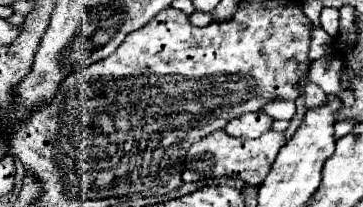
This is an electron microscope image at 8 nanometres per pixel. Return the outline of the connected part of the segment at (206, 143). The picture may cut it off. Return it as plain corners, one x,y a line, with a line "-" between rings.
216,130
214,134
206,136
202,142
196,142
186,156
184,162
184,182
200,182
204,178
220,178
220,176
230,176
244,180
246,186
260,186
266,174
270,172
270,166
278,154
278,150
286,144
286,134
284,132
266,132
256,140
246,140
246,138
232,138
224,130

